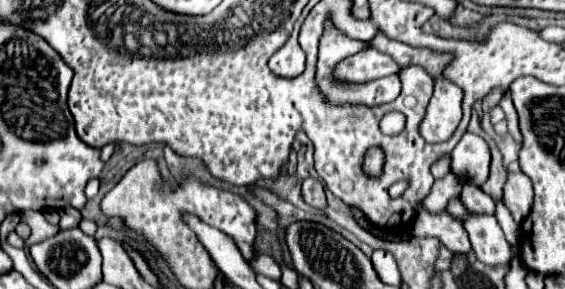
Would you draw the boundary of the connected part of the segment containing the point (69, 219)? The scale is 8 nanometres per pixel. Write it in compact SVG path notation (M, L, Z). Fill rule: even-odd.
M68 207L68 209L60 209L59 214L61 230L70 229L70 227L78 227L78 223L80 223L80 219L82 219L80 211L72 209L72 207Z

